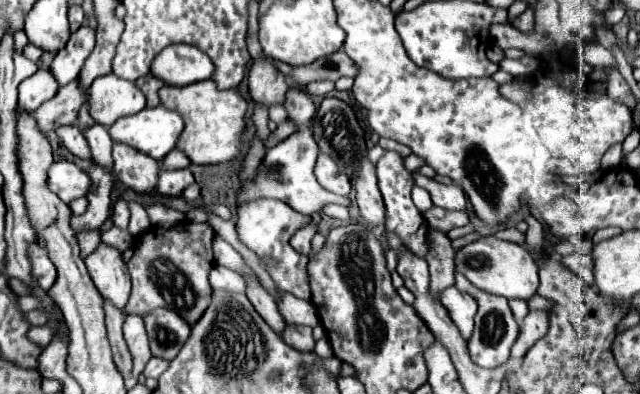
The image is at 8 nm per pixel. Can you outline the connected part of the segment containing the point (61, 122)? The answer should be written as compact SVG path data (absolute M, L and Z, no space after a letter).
M74 80L70 86L58 88L56 96L30 112L30 116L36 120L40 132L46 134L50 130L58 130L60 126L76 124L78 106L82 106L82 94L78 94L78 82Z

